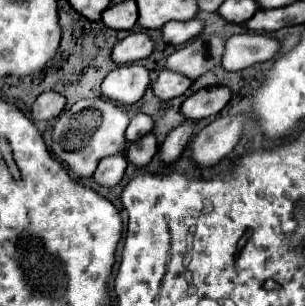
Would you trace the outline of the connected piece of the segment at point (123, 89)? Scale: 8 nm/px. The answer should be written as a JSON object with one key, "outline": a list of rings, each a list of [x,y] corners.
{"outline":[[[123,64],[109,72],[101,84],[105,98],[119,104],[135,104],[149,86],[149,72],[137,64]]]}

